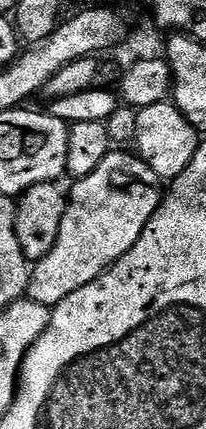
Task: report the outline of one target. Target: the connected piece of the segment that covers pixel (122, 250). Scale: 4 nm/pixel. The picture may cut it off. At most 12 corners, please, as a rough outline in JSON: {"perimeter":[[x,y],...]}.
{"perimeter":[[112,152],[68,194],[60,236],[33,267],[51,308],[138,243],[164,182]]}

